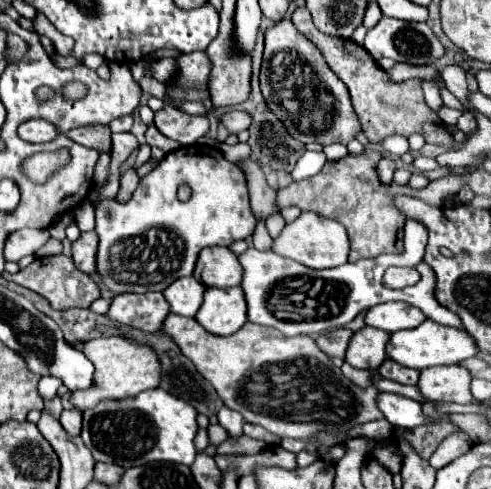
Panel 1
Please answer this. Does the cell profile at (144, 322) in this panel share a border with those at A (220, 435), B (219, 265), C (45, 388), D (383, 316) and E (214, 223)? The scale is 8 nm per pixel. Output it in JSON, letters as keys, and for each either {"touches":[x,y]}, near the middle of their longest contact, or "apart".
{"A":"apart","B":"apart","C":"apart","D":"apart","E":{"touches":[138,292]}}

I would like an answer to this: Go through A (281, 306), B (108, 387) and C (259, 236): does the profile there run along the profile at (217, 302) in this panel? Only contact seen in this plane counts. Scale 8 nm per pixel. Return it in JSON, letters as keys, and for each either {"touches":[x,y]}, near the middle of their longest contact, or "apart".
{"A":{"touches":[245,302]},"B":"apart","C":"apart"}

